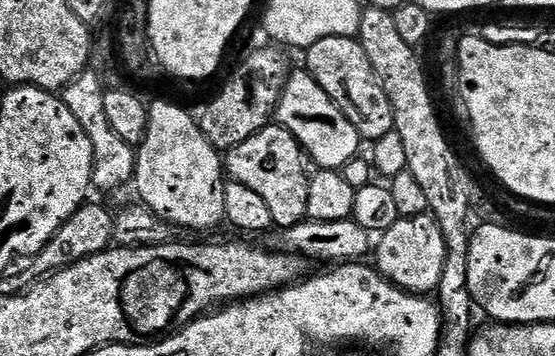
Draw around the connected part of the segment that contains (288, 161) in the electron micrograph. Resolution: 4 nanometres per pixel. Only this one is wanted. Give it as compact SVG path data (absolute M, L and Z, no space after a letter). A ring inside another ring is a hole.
M277 123L268 124L224 157L224 169L229 180L244 183L244 187L252 187L256 195L262 196L279 230L290 229L307 220L310 177L306 173L306 165L308 161L298 140Z

